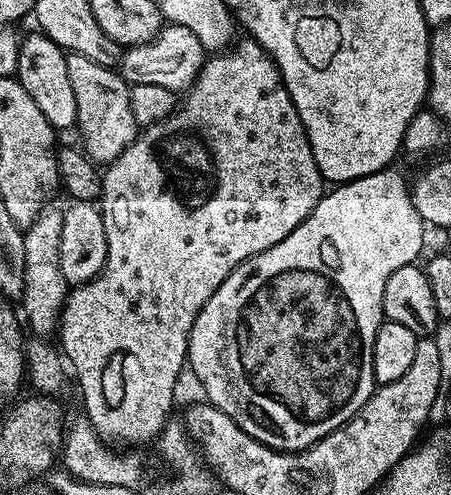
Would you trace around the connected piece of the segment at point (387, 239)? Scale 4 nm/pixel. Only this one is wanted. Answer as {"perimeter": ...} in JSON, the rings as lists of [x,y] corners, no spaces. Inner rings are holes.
{"perimeter":[[[395,169],[377,171],[372,173],[368,180],[368,186],[378,194],[378,199],[386,203],[386,207],[381,207],[378,203],[350,203],[351,188],[346,185],[338,185],[333,189],[327,190],[323,194],[322,200],[312,209],[309,217],[284,241],[272,245],[264,253],[254,255],[248,261],[244,261],[227,277],[208,297],[204,309],[196,317],[196,321],[190,330],[190,349],[188,352],[189,370],[194,370],[194,375],[198,378],[198,383],[202,386],[202,391],[207,400],[213,403],[244,433],[248,433],[256,441],[268,445],[277,451],[303,451],[314,443],[319,443],[328,433],[344,426],[351,417],[359,411],[365,403],[370,400],[370,394],[376,390],[374,382],[374,342],[376,333],[384,322],[382,314],[382,298],[384,297],[384,285],[388,285],[388,277],[396,273],[396,269],[409,267],[415,262],[414,259],[422,251],[422,242],[426,239],[427,228],[422,222],[420,213],[416,213],[416,205],[410,196],[411,188],[408,186],[408,179]]]}

